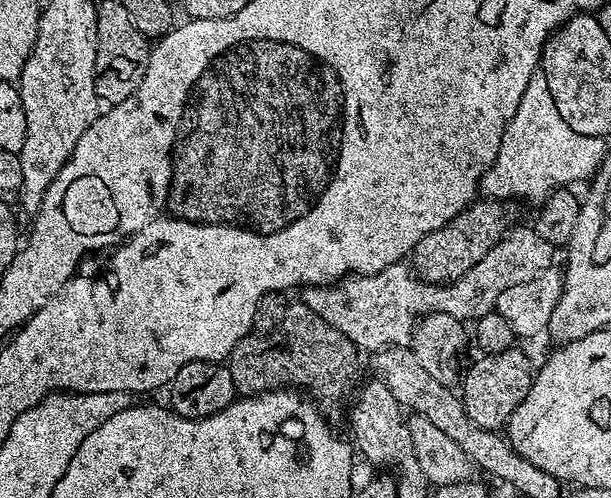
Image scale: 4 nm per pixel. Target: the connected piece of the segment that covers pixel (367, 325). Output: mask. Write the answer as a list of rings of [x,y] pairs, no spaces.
[[[521,225],[518,229],[510,228],[505,236],[499,239],[499,243],[491,247],[491,251],[487,251],[487,255],[483,255],[483,259],[479,259],[479,263],[475,263],[475,267],[471,267],[467,275],[463,275],[463,279],[455,279],[450,285],[427,283],[416,276],[408,264],[398,263],[386,265],[378,273],[362,277],[354,275],[348,279],[332,282],[331,287],[302,288],[299,301],[311,311],[315,311],[319,319],[327,319],[327,323],[331,323],[335,331],[343,331],[343,335],[347,335],[347,339],[351,339],[351,343],[355,343],[358,350],[380,351],[390,347],[405,347],[410,344],[415,322],[432,313],[451,315],[463,323],[475,323],[483,315],[494,312],[499,295],[503,295],[507,287],[527,283],[530,279],[543,275],[543,271],[554,268],[553,253],[555,253],[555,246],[539,236],[536,228],[529,226],[528,229],[527,226]]]

